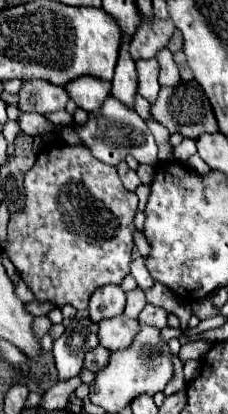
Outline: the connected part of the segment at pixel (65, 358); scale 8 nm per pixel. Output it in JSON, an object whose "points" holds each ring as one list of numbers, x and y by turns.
{"points":[[77,317,73,319,65,333,53,343,53,357,57,367,57,379,65,381,71,377,77,377,83,369,81,365,81,353,85,349,97,347,97,323,89,321,89,317]]}

